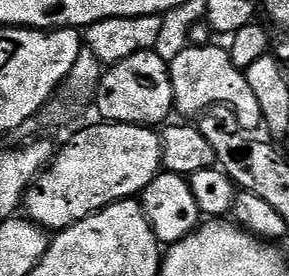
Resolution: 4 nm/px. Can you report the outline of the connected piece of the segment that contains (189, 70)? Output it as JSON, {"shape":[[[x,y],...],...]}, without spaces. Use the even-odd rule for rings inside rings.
{"shape":[[[188,46],[169,64],[175,99],[174,111],[183,115],[180,117],[195,118],[209,106],[230,104],[248,134],[254,133],[254,128],[262,129],[261,102],[257,102],[257,94],[253,94],[253,86],[249,86],[246,71],[236,66],[226,47],[213,47]]]}

